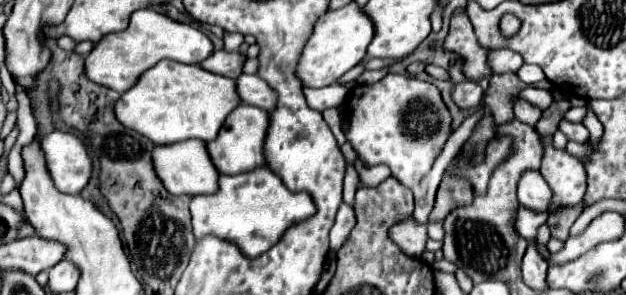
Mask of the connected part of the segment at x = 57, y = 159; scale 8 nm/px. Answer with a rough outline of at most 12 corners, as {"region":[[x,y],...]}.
{"region":[[54,131],[42,149],[62,193],[80,193],[92,159],[80,137]]}

